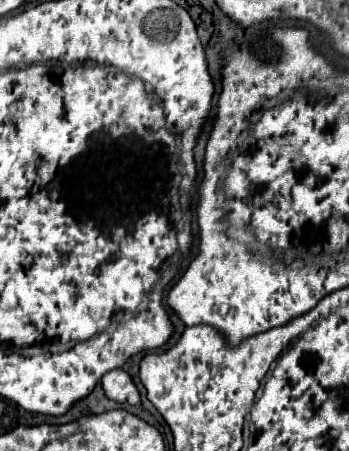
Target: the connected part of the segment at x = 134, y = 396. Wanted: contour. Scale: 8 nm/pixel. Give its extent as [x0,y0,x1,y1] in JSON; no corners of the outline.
[101,368,139,406]

